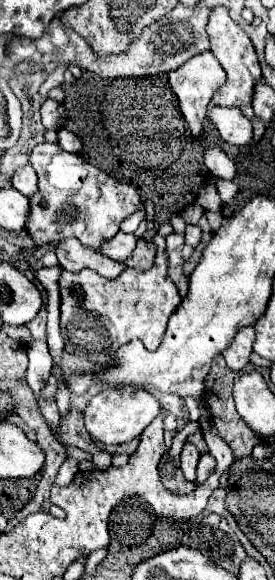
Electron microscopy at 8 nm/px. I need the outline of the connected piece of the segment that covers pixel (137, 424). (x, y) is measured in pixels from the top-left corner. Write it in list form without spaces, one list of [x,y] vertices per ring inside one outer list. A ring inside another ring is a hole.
[[[113,388],[101,390],[97,396],[91,398],[87,404],[83,416],[85,426],[93,440],[99,440],[101,444],[127,444],[141,436],[141,432],[159,416],[161,406],[153,394],[147,390],[143,392],[115,392]]]

